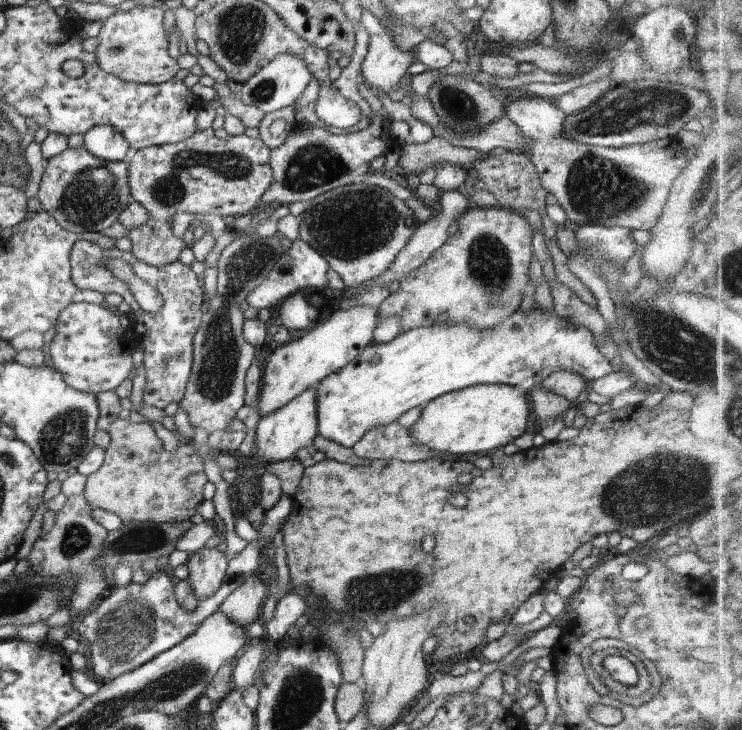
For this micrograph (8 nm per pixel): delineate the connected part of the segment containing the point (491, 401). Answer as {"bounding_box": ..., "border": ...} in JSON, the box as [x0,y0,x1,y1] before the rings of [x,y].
{"bounding_box":[410,383,530,454],"border":[[[488,383],[474,385],[462,390],[455,390],[426,403],[418,421],[412,425],[410,431],[415,442],[434,451],[446,451],[450,454],[482,453],[499,446],[512,445],[513,441],[527,431],[528,416],[530,416],[530,402],[526,398],[526,391],[520,387]]]}

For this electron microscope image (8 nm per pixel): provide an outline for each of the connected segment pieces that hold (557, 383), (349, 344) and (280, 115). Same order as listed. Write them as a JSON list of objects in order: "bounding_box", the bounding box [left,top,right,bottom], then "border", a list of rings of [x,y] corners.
[{"bounding_box":[540,370,588,405],"border":[[[558,370],[548,375],[540,387],[552,391],[576,405],[585,395],[588,382],[578,373],[568,370]]]},{"bounding_box":[258,305,378,416],"border":[[[355,305],[347,310],[338,309],[330,317],[318,324],[297,341],[275,346],[272,355],[266,362],[264,386],[258,396],[260,416],[280,409],[290,400],[317,384],[326,376],[344,368],[366,348],[375,343],[374,330],[378,326],[378,307]]]},{"bounding_box":[257,106,295,148],"border":[[[294,106],[264,114],[263,120],[257,126],[260,130],[258,139],[262,140],[268,148],[280,147],[286,141],[288,133],[293,130],[295,123]]]}]

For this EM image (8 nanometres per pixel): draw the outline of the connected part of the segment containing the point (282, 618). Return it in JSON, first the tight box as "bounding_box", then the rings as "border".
{"bounding_box":[262,592,306,640],"border":[[[288,592],[276,603],[274,614],[270,621],[262,622],[264,625],[264,638],[270,640],[282,639],[290,630],[292,624],[295,624],[304,615],[304,610],[306,610],[304,593]]]}

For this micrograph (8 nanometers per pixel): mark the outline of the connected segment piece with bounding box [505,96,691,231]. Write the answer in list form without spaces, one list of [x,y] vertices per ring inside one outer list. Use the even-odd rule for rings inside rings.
[[[526,96],[522,100],[507,101],[505,116],[530,136],[530,149],[524,150],[536,166],[542,186],[554,195],[557,202],[567,214],[568,224],[573,227],[598,225],[600,227],[626,227],[632,230],[648,230],[656,226],[664,205],[668,200],[674,179],[686,167],[691,152],[690,138],[686,136],[664,137],[647,143],[636,143],[627,147],[607,147],[576,143],[562,135],[562,124],[566,119],[555,104],[550,104],[539,97]]]

